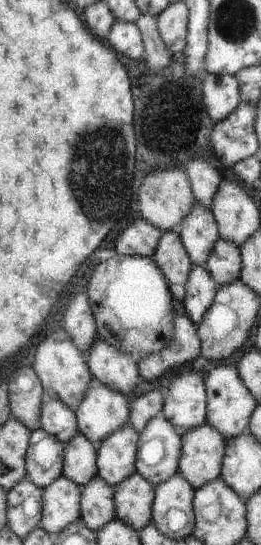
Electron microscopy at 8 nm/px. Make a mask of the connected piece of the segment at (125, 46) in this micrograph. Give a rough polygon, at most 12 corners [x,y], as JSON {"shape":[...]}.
{"shape":[[116,21],[106,43],[130,60],[142,60],[139,28]]}

